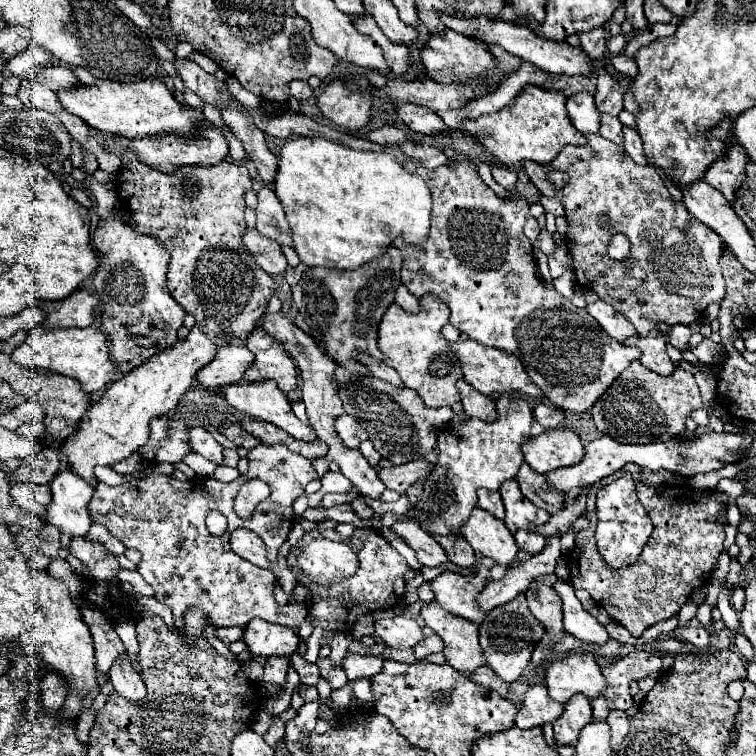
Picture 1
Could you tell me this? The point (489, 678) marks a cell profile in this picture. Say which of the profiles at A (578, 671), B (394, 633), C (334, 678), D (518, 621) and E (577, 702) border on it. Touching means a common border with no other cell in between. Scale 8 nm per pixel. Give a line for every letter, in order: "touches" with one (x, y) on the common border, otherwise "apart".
A: apart
B: apart
C: apart
D: touches (499, 675)
E: apart

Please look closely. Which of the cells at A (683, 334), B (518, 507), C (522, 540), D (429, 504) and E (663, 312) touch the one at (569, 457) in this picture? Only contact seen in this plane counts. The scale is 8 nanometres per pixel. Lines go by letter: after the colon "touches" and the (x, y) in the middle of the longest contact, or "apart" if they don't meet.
A: apart
B: apart
C: apart
D: touches (521, 449)
E: apart

